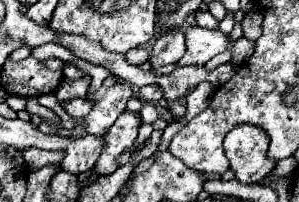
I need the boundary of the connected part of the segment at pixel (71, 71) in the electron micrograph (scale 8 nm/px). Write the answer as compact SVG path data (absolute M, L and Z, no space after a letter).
M65 62L65 66L63 66L63 76L65 76L65 80L73 82L73 80L79 80L79 78L83 78L83 76L87 76L87 74L85 74L85 70L77 68L73 62Z

